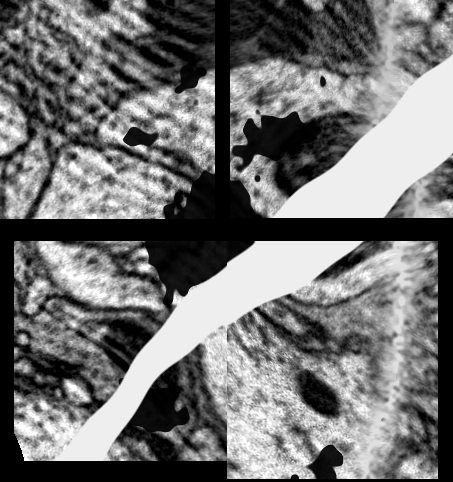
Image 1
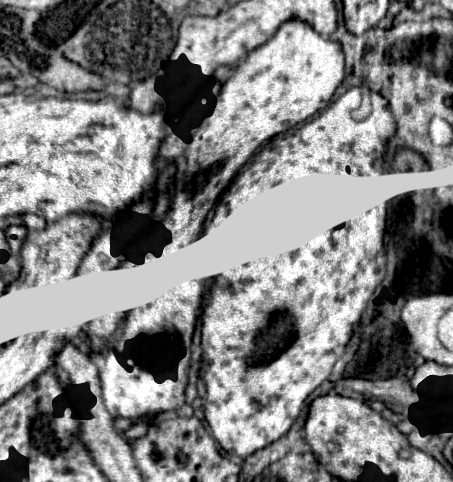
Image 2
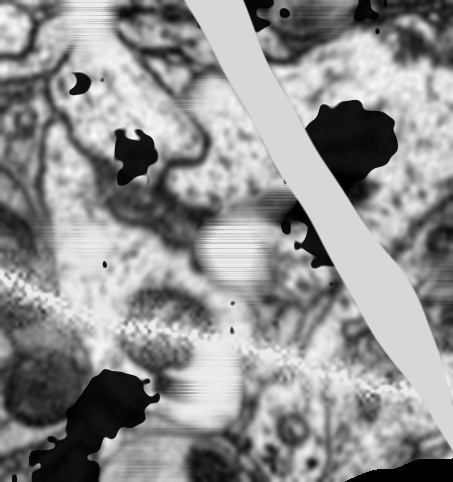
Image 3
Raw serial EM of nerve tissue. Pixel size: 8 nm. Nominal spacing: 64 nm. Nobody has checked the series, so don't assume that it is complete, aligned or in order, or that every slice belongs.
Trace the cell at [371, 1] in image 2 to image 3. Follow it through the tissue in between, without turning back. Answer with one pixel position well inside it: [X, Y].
[0, 28]

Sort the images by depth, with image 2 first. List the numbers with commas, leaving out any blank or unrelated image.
2, 1, 3

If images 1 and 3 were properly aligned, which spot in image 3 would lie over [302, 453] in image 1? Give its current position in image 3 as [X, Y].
[406, 125]

